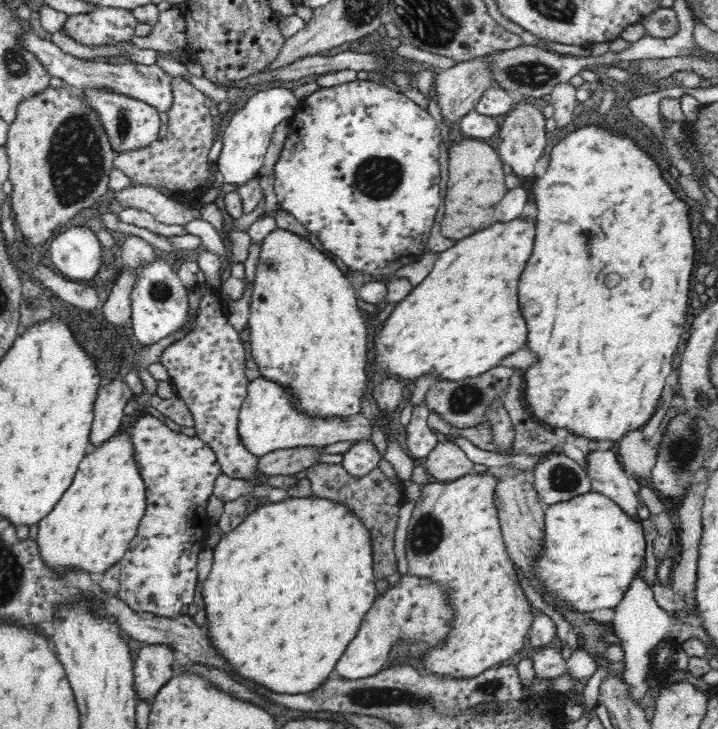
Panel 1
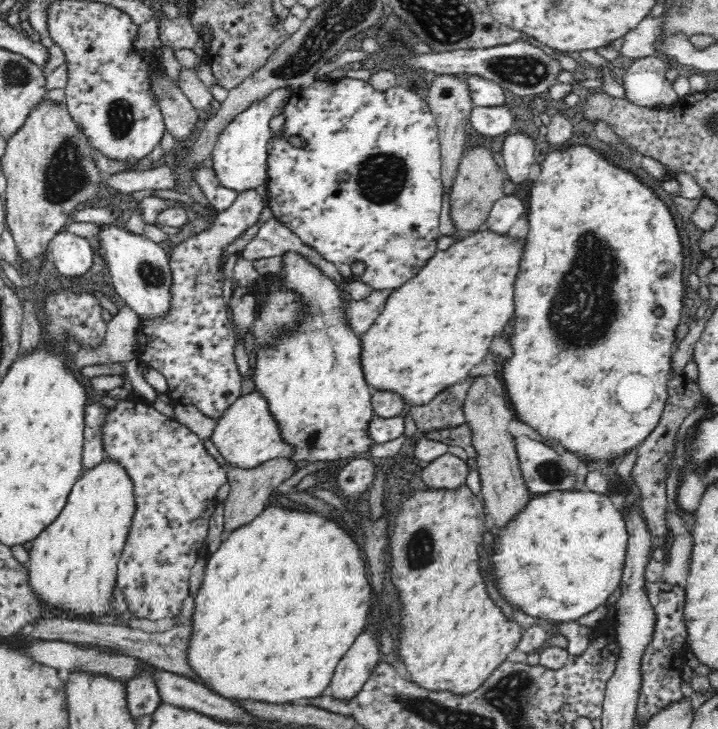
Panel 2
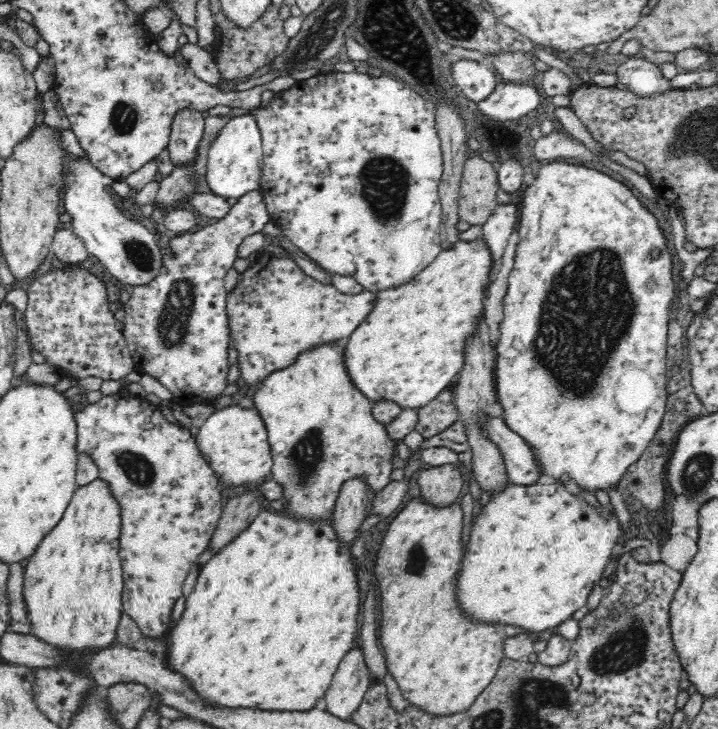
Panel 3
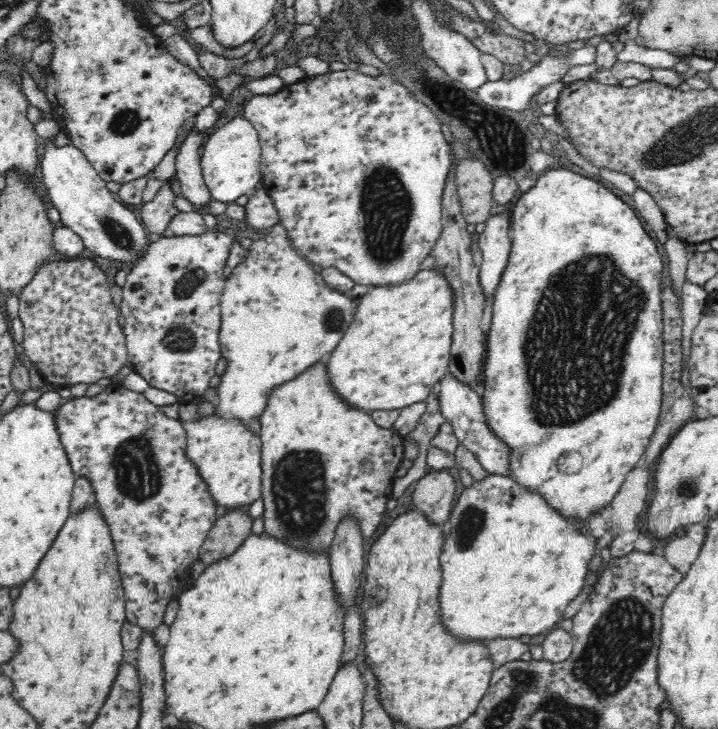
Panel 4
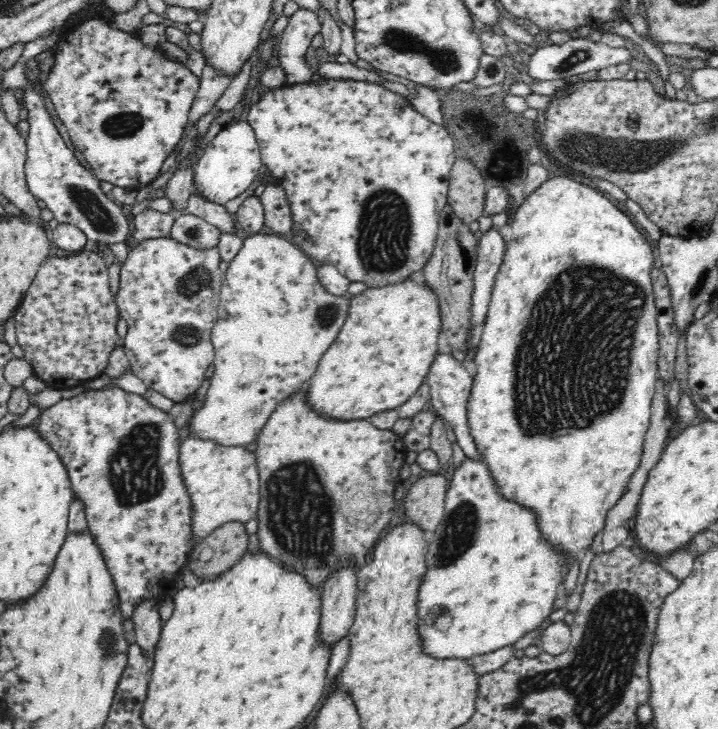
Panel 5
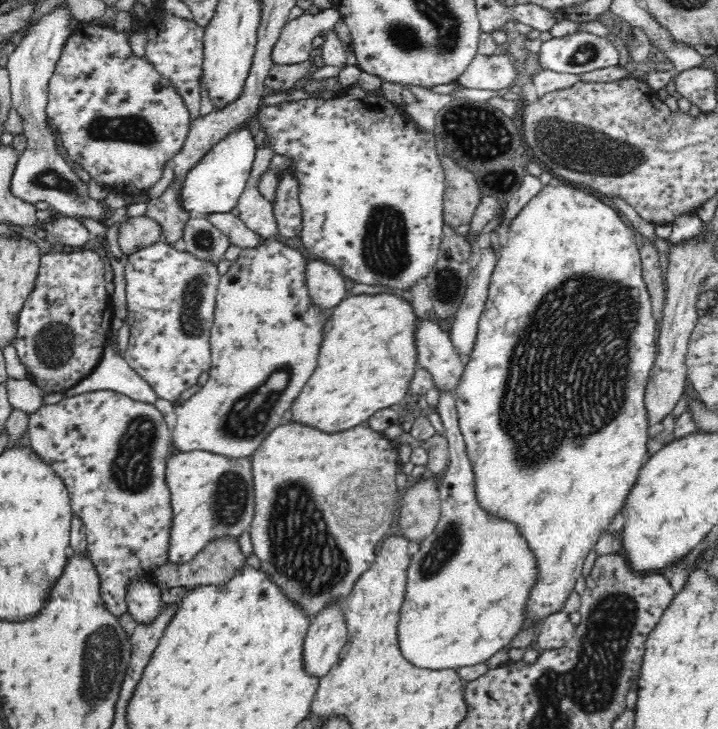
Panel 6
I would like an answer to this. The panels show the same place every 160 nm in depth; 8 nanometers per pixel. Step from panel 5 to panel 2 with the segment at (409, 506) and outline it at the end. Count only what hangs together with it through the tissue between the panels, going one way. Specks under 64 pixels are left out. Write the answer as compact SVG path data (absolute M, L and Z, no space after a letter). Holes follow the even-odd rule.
M449 451L437 456L421 470L418 483L425 488L456 488L465 483L469 464Z

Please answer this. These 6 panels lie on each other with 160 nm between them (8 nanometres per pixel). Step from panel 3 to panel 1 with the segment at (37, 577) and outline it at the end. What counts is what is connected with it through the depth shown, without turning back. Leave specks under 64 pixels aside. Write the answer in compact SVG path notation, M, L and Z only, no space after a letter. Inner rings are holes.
M118 427L116 432L91 448L78 465L69 487L52 510L38 522L38 547L44 561L58 571L66 567L78 567L99 578L125 555L148 506L146 484L134 459L134 439L126 427Z

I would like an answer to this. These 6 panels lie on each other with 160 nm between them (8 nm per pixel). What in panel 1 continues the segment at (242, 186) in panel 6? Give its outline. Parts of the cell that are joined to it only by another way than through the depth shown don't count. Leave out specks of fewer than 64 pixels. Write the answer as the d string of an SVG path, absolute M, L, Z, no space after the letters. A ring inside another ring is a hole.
M271 87L258 91L227 116L227 120L219 132L222 135L223 148L218 158L219 172L224 177L224 183L236 187L246 184L256 178L265 164L265 155L278 124L292 118L296 112L299 100L292 90L285 87Z

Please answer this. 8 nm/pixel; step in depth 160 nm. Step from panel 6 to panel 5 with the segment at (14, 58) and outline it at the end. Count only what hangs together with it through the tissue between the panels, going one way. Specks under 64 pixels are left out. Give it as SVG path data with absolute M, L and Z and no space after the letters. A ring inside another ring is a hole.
M32 56L26 62L26 76L28 84L24 90L24 106L28 111L30 130L27 137L27 182L30 192L36 200L43 200L47 208L54 213L54 218L59 223L71 224L81 230L90 242L98 244L124 244L128 242L132 228L130 218L122 212L118 204L114 204L102 190L100 180L90 172L68 148L64 138L60 135L52 120L52 113L46 95L42 92L42 86L37 84L37 62Z

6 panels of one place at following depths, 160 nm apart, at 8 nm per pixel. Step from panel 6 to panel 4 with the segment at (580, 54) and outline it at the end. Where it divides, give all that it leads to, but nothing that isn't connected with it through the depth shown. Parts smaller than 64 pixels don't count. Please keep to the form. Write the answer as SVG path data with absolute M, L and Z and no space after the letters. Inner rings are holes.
M584 45L582 48L572 50L567 56L559 56L554 52L544 55L540 62L532 65L530 70L515 78L510 78L510 80L489 80L478 90L478 96L481 98L481 101L484 102L484 104L488 104L488 106L494 106L494 108L501 108L502 110L512 110L512 112L524 112L524 110L528 110L529 107L533 106L534 96L536 96L542 88L560 80L571 67L596 63L596 52L596 46Z

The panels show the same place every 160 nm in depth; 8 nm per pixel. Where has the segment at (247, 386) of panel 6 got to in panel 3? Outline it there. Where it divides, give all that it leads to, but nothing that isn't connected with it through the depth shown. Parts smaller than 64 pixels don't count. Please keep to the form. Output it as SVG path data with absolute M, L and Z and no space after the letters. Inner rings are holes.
M264 252L246 270L240 273L236 288L228 293L228 319L230 319L231 340L238 349L240 380L250 387L256 386L268 373L293 363L298 353L325 343L326 341L347 340L370 312L376 308L376 293L364 290L360 294L348 295L333 285L326 286L308 277L290 258L274 252Z

